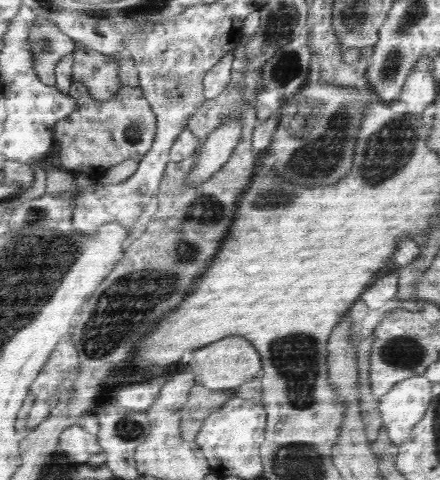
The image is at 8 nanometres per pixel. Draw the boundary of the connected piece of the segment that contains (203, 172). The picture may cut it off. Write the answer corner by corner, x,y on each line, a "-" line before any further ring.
228,119
215,131
209,132
197,154
192,172
186,178
186,184
190,186
202,184
214,172
218,172
232,156
236,144
240,142
240,136
242,136
242,123
238,119

